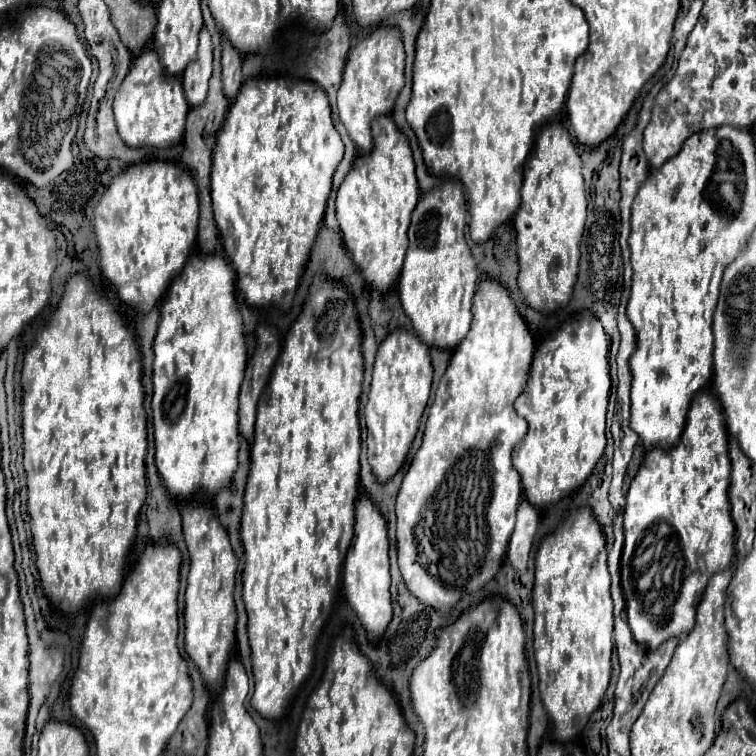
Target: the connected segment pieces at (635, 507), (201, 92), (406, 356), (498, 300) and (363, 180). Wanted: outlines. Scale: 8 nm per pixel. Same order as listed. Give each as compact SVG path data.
M699 391L687 413L687 423L675 447L653 447L631 481L623 511L623 555L621 555L621 587L627 603L627 621L637 643L657 649L671 637L683 637L695 623L695 609L709 579L731 565L735 557L733 535L735 525L729 515L729 475L731 461L727 455L727 429L723 409L713 391Z
M207 27L201 29L199 33L199 51L197 59L187 65L183 71L183 89L187 91L187 101L195 107L203 103L207 97L207 85L211 77L211 63L213 63L213 45L211 45L211 35Z
M395 329L393 333L389 333L387 339L379 345L373 365L369 401L365 405L367 457L379 481L387 481L403 465L429 401L431 379L433 365L429 357L429 347L425 347L425 343L419 343L413 331Z
M483 279L473 297L471 331L459 343L453 359L441 377L435 401L429 409L425 433L411 467L397 493L397 549L399 569L407 589L441 615L469 593L479 591L495 577L507 551L507 541L515 529L515 511L523 497L521 479L511 463L515 445L525 437L527 423L513 411L513 403L523 391L531 355L533 335L509 297L507 287L497 279Z
M381 115L371 123L371 135L373 135L373 149L367 155L359 155L349 173L345 175L339 191L337 191L337 221L343 233L345 247L351 251L355 265L363 273L365 281L379 289L387 291L399 277L399 271L403 267L403 257L407 251L407 227L411 219L411 211L415 209L415 203L419 199L419 185L415 177L415 163L413 153L409 147L407 137L397 129L393 119L389 115Z

